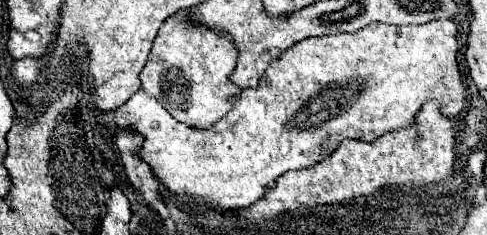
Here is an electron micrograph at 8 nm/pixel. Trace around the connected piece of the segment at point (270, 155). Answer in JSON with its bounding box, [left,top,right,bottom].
[96,19,466,211]

